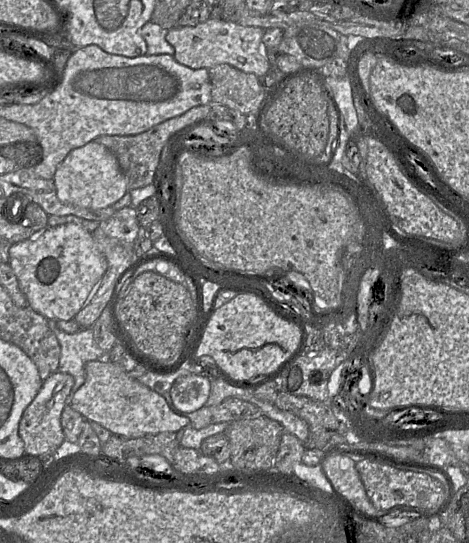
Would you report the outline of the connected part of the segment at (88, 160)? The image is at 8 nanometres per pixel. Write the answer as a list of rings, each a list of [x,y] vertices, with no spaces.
[[[95,141],[69,152],[57,167],[53,180],[61,202],[88,209],[112,206],[129,191],[127,178],[116,156]]]

